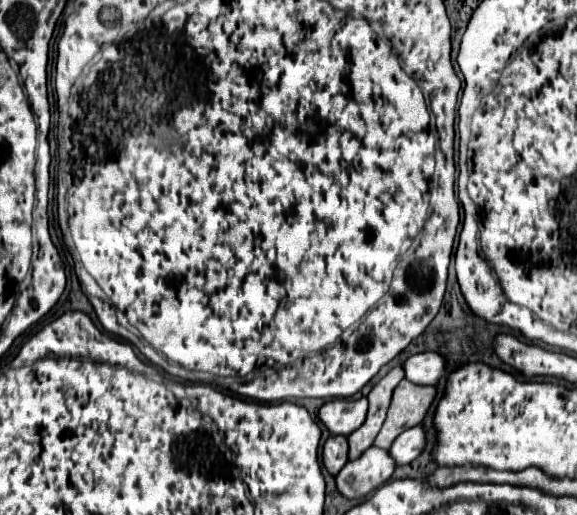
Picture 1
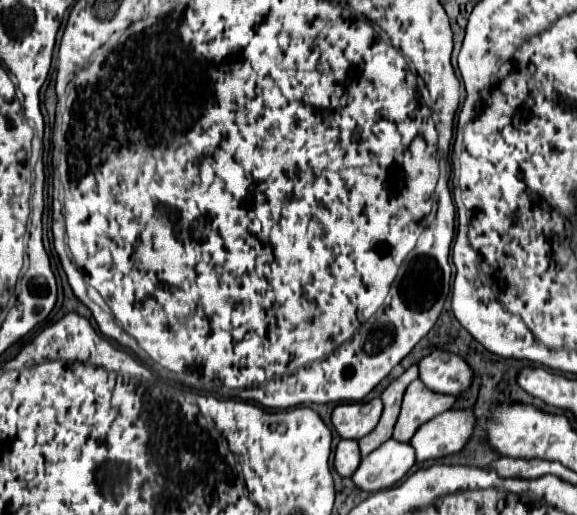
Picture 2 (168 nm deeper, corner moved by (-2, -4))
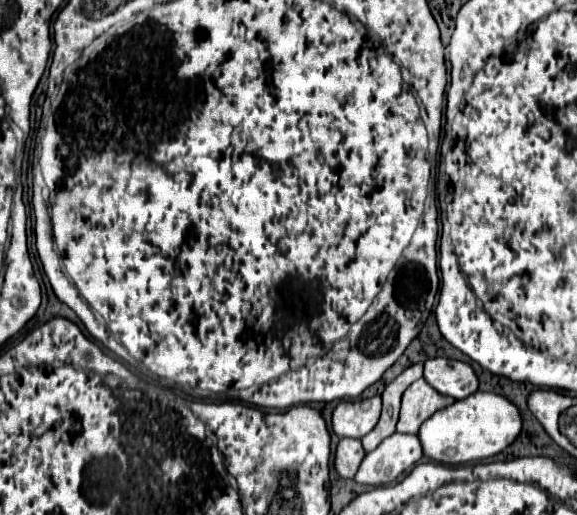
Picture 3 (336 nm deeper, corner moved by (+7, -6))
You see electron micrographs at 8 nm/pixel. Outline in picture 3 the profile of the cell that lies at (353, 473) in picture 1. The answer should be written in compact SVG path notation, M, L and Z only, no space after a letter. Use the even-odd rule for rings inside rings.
M393 433L377 449L365 455L353 479L361 485L389 485L411 469L421 457L423 451L417 435Z

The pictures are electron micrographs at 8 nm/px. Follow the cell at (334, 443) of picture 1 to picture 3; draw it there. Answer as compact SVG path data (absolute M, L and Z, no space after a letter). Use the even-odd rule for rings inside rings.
M341 439L335 451L335 471L343 479L353 479L363 457L365 451L359 445L359 439Z

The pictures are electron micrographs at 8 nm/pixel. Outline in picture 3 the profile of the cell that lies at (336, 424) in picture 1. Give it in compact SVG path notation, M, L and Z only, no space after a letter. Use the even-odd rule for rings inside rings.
M375 395L371 399L341 401L331 415L333 433L337 437L361 439L377 425L379 413L381 413L381 397L379 395Z

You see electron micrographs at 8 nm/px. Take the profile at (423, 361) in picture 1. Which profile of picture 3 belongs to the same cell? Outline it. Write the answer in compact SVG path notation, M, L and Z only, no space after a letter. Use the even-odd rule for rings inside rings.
M429 359L425 361L423 379L433 385L439 393L449 395L453 399L465 399L477 391L477 375L471 365L453 361L453 359Z

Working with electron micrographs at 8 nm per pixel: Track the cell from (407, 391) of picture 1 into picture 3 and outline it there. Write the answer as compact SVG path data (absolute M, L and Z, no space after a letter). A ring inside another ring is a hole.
M425 379L415 381L401 399L401 413L397 421L397 433L415 435L425 419L429 419L435 411L445 409L453 403L453 397L437 393Z

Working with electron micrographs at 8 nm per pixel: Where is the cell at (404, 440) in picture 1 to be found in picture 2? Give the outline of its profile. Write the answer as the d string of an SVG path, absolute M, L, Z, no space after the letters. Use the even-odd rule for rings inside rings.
M448 409L440 417L432 417L412 437L416 461L440 459L460 453L474 433L474 409Z

